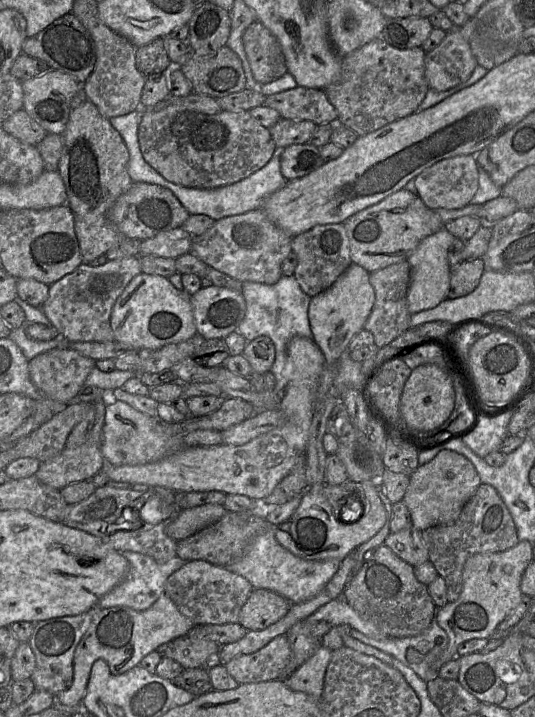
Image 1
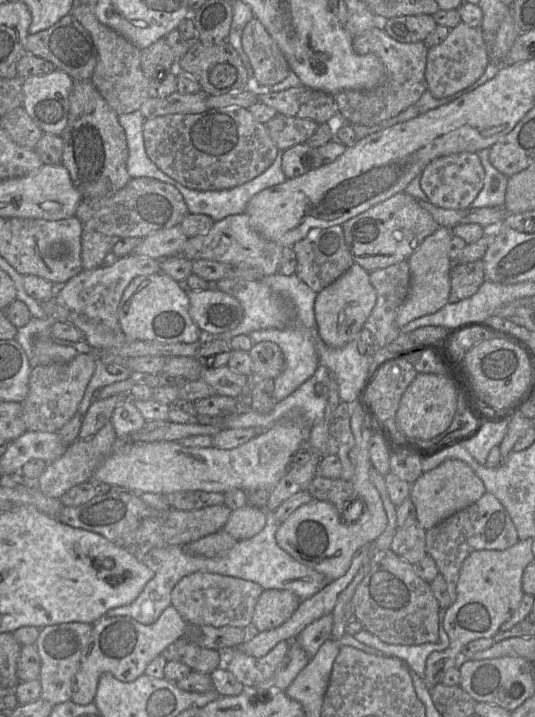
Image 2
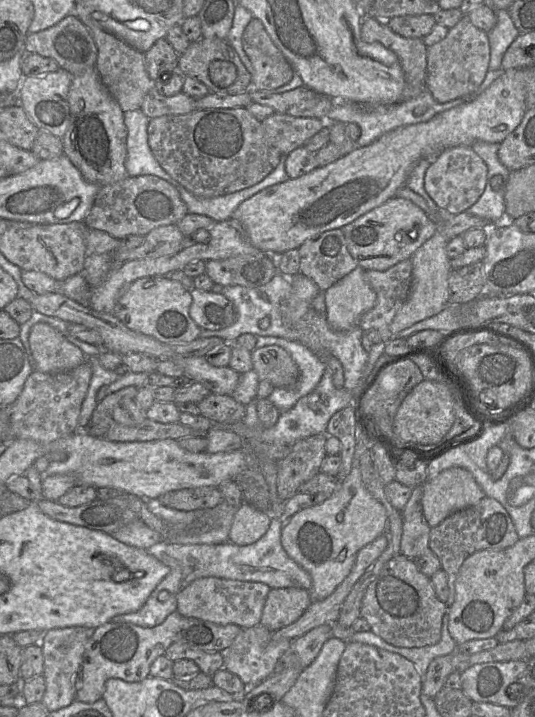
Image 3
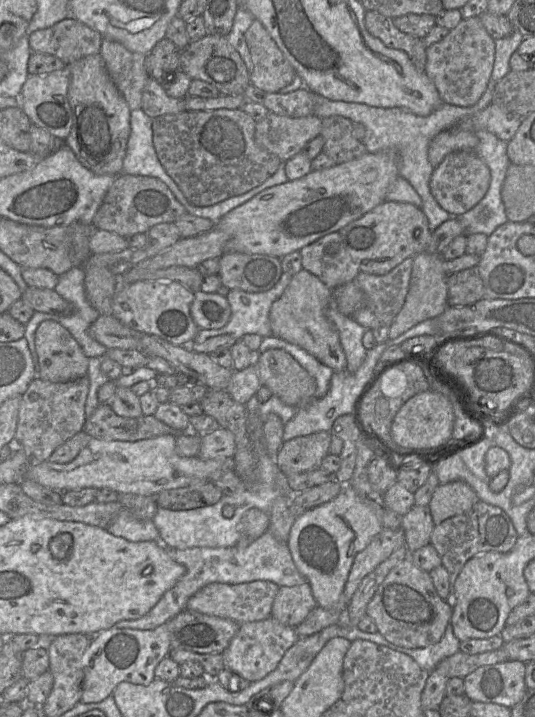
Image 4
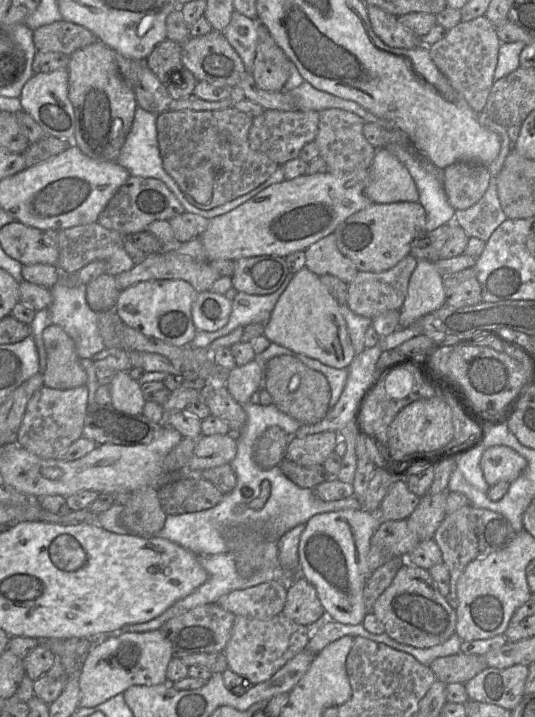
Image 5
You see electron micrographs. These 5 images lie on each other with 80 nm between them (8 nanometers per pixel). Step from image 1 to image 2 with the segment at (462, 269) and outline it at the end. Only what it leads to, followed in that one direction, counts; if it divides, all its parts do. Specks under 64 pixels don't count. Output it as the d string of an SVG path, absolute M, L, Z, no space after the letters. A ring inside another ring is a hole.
M482 260L453 263L450 271L449 303L456 303L474 295L485 281Z

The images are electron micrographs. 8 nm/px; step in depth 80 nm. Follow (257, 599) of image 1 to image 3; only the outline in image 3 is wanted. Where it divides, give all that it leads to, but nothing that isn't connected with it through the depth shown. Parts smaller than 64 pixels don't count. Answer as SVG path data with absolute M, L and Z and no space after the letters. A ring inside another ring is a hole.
M272 588L266 598L260 624L276 631L297 621L312 603L309 590Z

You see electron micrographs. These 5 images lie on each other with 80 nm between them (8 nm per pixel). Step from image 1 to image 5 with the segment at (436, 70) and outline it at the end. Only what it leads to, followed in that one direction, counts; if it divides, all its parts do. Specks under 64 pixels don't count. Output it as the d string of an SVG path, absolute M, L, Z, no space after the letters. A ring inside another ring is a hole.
M480 16L471 21L460 22L448 30L443 39L429 47L430 56L437 68L477 113L485 108L494 83L500 45L496 26L485 16Z

